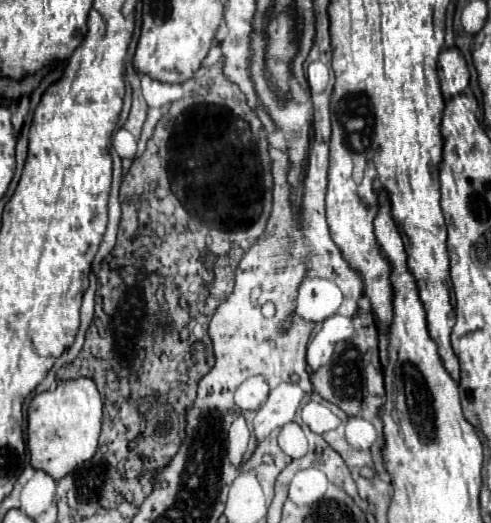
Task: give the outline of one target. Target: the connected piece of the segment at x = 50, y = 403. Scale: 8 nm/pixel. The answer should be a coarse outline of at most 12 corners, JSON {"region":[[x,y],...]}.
{"region":[[93,379],[59,381],[27,409],[31,465],[55,481],[97,451]]}

